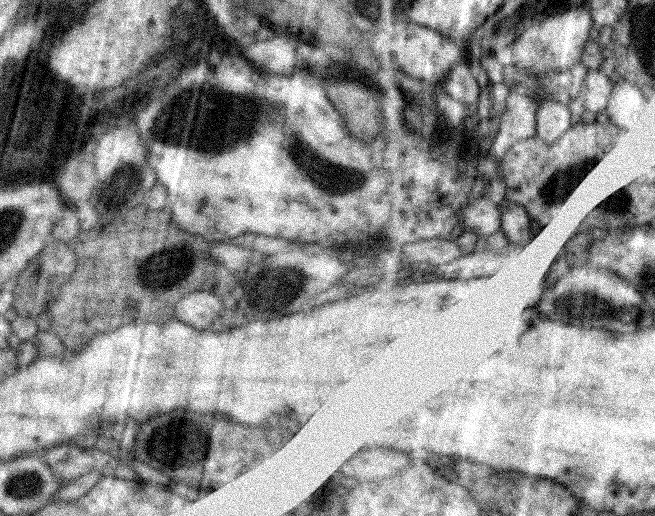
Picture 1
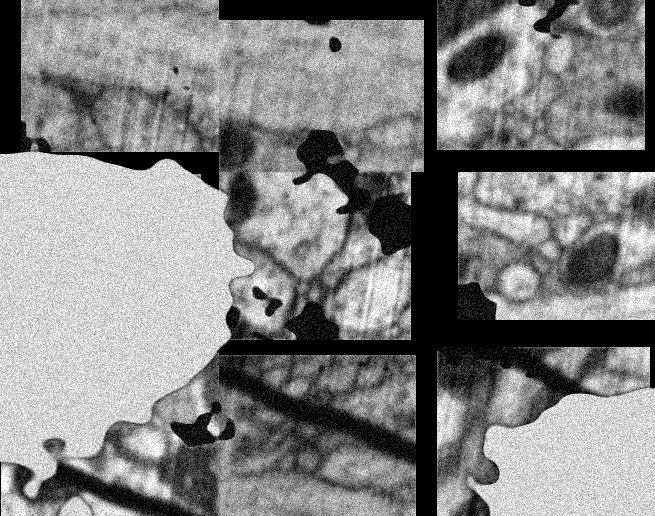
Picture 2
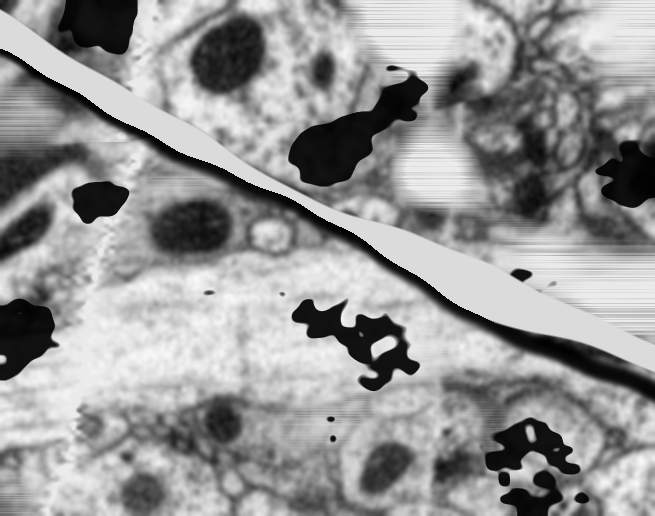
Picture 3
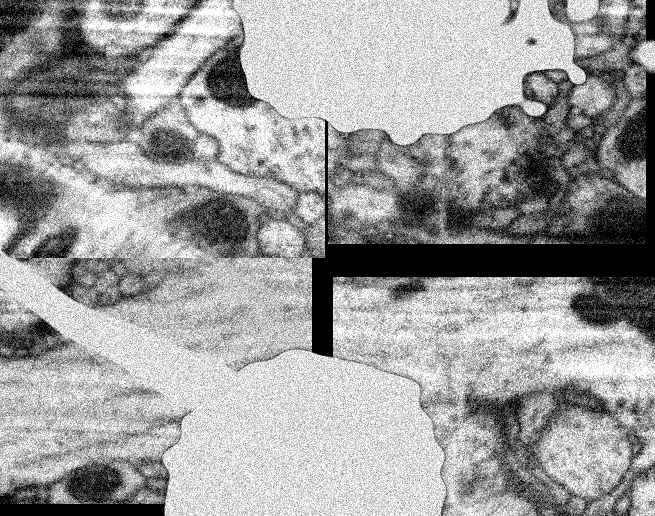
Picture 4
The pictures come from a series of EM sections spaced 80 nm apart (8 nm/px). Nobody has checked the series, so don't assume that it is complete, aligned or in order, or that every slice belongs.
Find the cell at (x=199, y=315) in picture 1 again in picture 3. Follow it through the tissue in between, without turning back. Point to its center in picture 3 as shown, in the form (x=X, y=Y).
(x=271, y=234)

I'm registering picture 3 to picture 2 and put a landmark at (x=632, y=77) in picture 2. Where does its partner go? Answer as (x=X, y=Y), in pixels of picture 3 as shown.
(x=196, y=199)

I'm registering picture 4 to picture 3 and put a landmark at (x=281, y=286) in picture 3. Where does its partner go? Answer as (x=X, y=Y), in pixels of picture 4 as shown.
(x=278, y=282)

